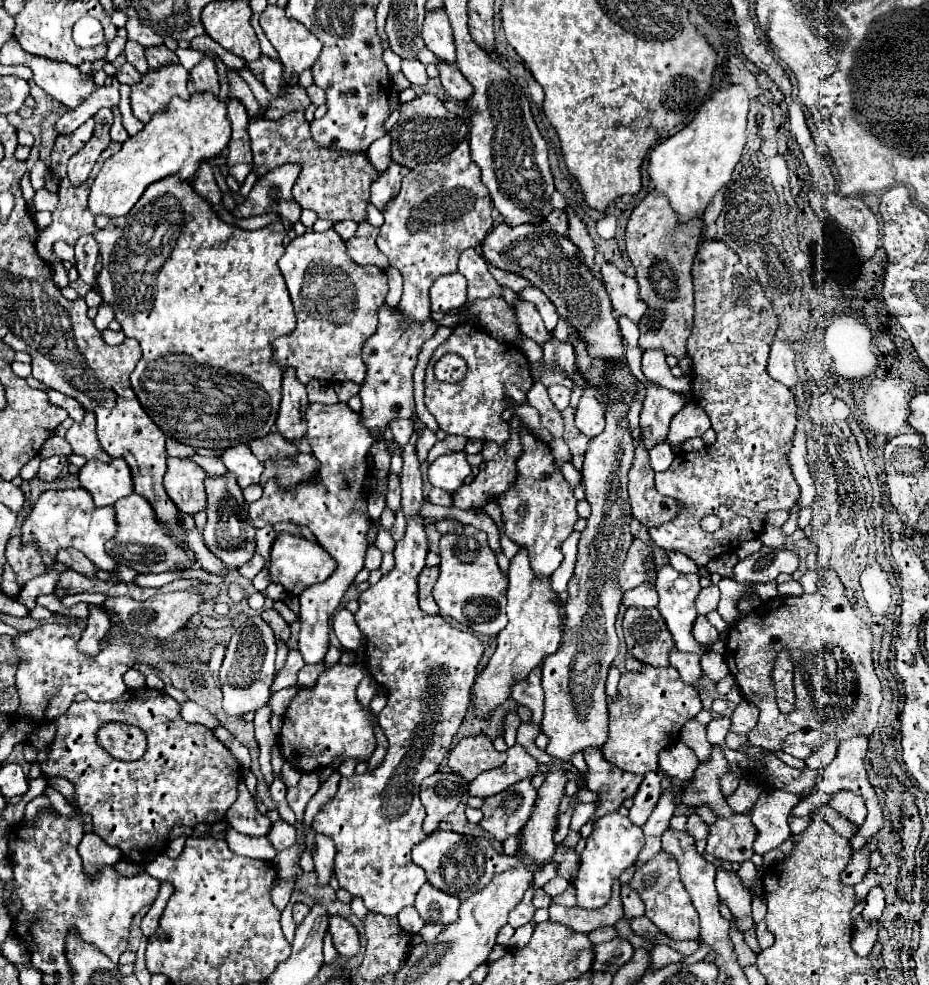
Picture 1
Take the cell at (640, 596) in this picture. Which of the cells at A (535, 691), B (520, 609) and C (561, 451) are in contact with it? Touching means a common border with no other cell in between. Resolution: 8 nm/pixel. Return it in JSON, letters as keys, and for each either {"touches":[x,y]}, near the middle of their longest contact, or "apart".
{"A":"apart","B":"apart","C":"apart"}

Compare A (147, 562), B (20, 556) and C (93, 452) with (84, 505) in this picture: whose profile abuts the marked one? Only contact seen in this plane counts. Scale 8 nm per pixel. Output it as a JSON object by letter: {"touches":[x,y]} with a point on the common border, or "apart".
{"A":{"touches":[108,553]},"B":{"touches":[30,541]},"C":"apart"}

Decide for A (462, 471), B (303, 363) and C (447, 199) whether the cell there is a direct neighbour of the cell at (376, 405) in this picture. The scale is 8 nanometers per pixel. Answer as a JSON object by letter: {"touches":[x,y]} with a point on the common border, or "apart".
{"A":"apart","B":{"touches":[365,345]},"C":{"touches":[410,322]}}

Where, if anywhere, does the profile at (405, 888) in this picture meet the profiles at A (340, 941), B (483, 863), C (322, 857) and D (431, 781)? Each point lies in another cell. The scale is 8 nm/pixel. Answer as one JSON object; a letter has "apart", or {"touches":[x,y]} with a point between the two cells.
{"A":"apart","B":{"touches":[414,861]},"C":{"touches":[334,845]},"D":{"touches":[421,803]}}

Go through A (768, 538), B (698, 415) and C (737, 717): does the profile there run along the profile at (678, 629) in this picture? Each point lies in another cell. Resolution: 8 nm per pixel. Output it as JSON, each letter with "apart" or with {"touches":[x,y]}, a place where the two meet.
{"A":"apart","B":"apart","C":"apart"}

